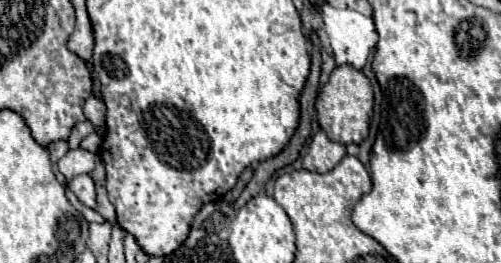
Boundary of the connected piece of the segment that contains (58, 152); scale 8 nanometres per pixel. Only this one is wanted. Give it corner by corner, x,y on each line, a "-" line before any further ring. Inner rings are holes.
59,140
59,142
55,142
55,144
49,144
49,146
47,146
47,152
49,152
51,164
55,166
57,160
59,160
61,156
65,156
67,150
69,150
69,148
67,148
67,142
65,142
65,140

